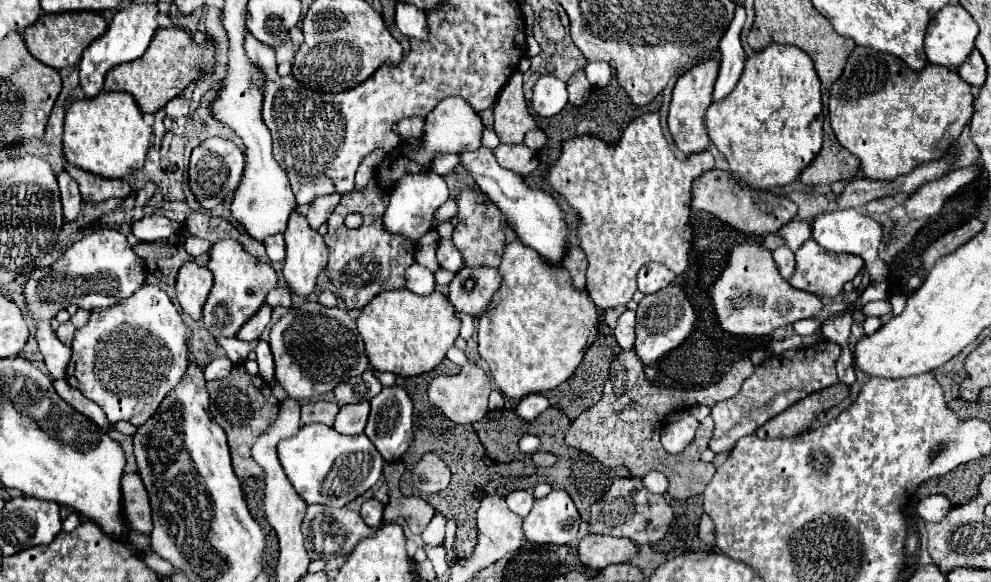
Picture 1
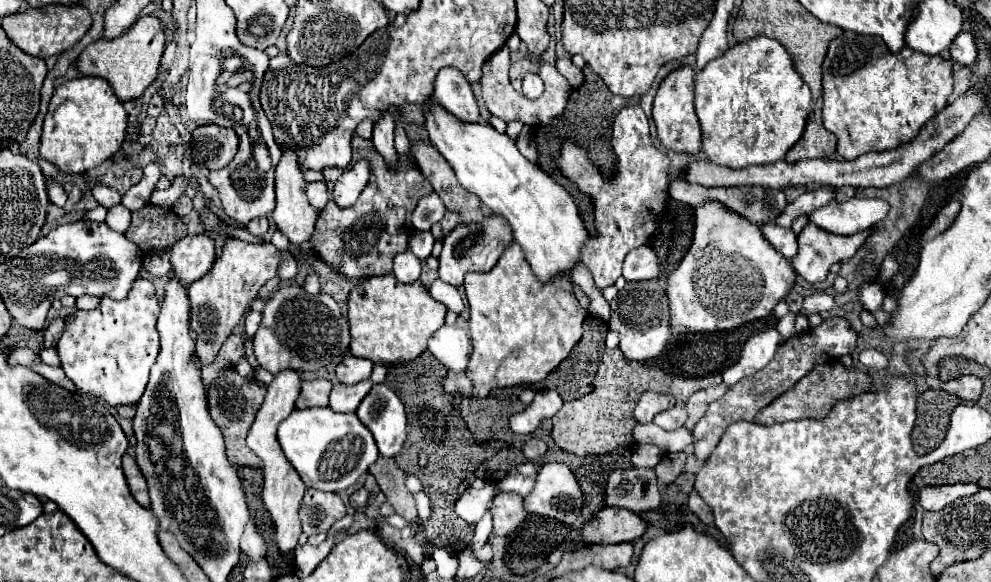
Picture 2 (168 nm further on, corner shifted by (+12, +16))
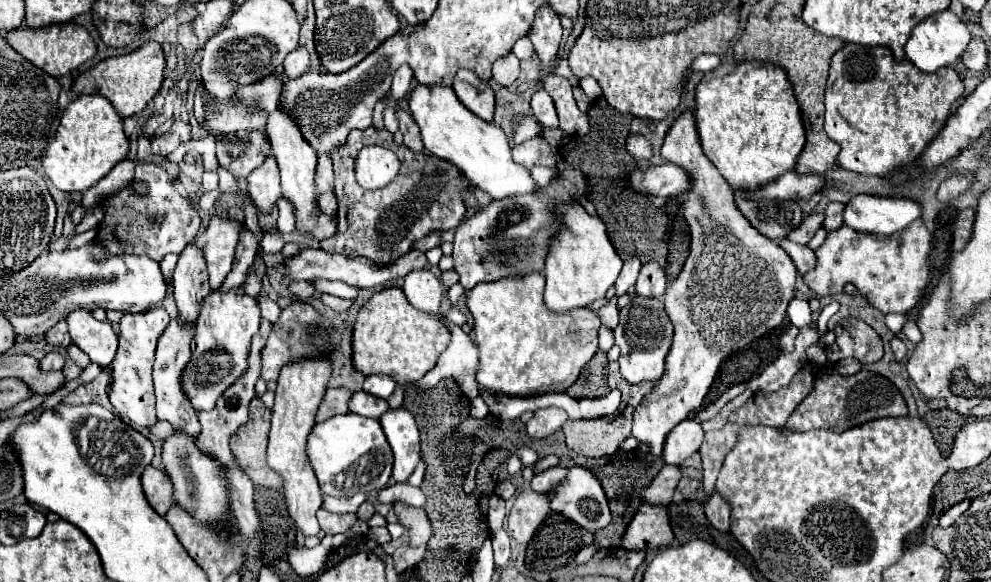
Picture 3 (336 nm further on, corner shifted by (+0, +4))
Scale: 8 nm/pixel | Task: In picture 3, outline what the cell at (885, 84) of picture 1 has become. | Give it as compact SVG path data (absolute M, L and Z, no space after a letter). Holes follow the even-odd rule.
M846 44L840 52L832 56L824 98L824 130L832 140L840 144L838 164L844 170L864 176L886 176L906 164L912 164L918 156L922 156L930 140L934 140L934 136L944 128L952 104L962 94L964 84L952 68L942 68L938 72L926 74L920 72L908 58L896 62L888 46L868 48L858 44Z

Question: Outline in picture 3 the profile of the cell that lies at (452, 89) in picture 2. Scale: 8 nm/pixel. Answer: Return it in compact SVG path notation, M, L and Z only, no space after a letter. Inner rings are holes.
M462 68L456 74L452 88L454 88L456 96L460 98L460 102L470 112L474 112L478 118L482 118L486 122L492 122L496 98L494 98L494 90L488 82L484 82L484 80L480 82L480 78L472 70Z

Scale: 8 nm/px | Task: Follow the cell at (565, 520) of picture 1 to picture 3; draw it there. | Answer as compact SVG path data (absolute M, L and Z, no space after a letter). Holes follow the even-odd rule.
M582 466L570 468L568 476L554 488L552 498L550 498L550 508L554 512L560 512L560 514L568 516L578 526L582 526L590 532L594 532L598 528L606 528L612 520L610 508L608 508L608 498L604 494L604 488L602 488L600 480L596 480L596 476L588 468L582 468Z

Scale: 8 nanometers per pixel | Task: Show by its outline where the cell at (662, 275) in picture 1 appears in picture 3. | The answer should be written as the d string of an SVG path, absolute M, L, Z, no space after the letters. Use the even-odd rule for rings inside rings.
M648 262L642 266L640 276L636 280L636 292L638 296L648 296L648 298L658 298L666 290L666 274L660 268L658 262Z

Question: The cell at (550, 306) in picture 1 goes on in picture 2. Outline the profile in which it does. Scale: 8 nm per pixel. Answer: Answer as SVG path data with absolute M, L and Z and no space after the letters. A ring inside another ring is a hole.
M512 242L510 248L506 252L502 252L498 264L490 272L484 272L484 274L468 272L466 280L464 280L464 288L466 288L466 296L468 296L468 304L470 304L470 320L468 322L470 322L470 338L472 338L472 356L470 356L466 374L474 382L474 396L478 396L478 398L488 396L494 388L506 388L506 386L516 386L516 384L534 384L534 382L544 380L570 354L574 344L582 338L582 322L584 322L588 312L578 304L570 278L568 276L556 276L556 280L550 280L548 284L540 284L540 280L536 280L536 276L532 276L532 270L528 268L528 262L524 260L524 254L520 252L520 244L516 244L516 242Z

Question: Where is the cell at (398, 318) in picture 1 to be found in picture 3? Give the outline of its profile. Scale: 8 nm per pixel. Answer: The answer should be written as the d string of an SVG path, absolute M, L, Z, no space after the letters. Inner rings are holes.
M386 288L376 292L358 312L352 332L352 364L364 376L386 374L404 386L420 380L434 368L448 344L450 330L440 320L412 308L400 288Z

